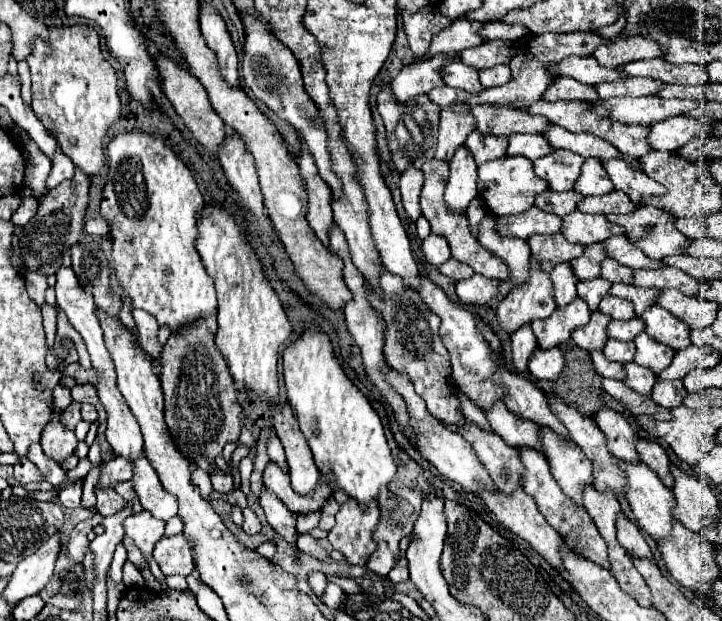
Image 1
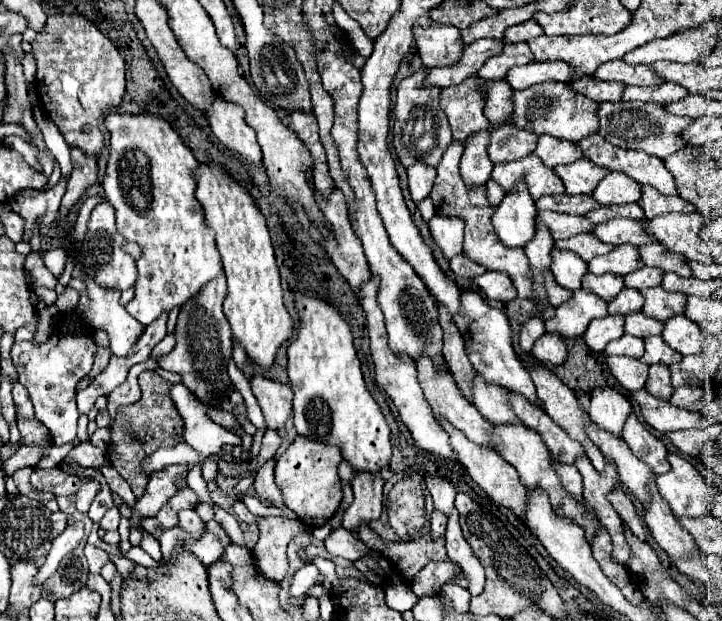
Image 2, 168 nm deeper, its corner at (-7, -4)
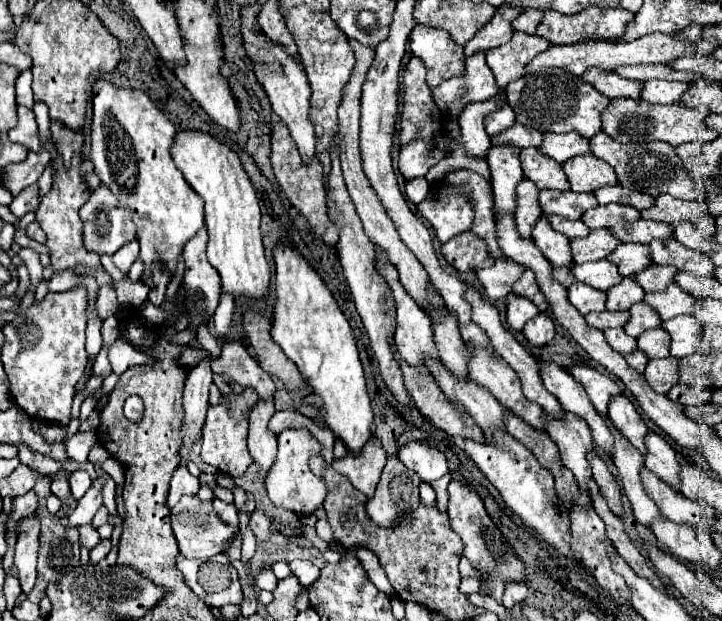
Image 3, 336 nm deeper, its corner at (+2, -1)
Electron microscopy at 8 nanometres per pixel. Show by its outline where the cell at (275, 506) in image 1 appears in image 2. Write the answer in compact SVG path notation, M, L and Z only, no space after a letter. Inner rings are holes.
M269 460L269 462L265 462L263 468L257 470L257 474L255 474L255 490L257 490L257 494L261 498L267 498L271 502L271 506L285 508L283 494L281 494L281 490L277 488L277 484L273 480L273 468L275 468L275 462Z

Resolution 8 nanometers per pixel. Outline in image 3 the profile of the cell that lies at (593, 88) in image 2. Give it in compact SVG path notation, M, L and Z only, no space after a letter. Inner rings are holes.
M588 69L584 75L584 81L592 83L602 95L614 99L614 97L626 97L626 99L638 99L642 91L642 81L630 81L624 79L612 71L602 71L602 69Z

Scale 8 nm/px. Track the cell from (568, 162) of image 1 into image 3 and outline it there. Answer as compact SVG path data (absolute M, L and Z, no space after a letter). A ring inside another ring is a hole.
M580 155L580 157L568 159L562 167L572 185L572 191L576 193L596 191L600 187L618 183L614 169L594 155Z

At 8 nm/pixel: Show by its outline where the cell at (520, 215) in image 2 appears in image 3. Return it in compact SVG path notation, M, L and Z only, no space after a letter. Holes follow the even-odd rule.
M492 145L488 149L488 165L492 171L492 189L498 213L516 211L516 185L524 177L520 167L520 147L516 145Z

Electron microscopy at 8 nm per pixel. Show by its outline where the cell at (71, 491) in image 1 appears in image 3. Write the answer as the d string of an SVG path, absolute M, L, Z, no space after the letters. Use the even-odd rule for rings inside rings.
M74 471L70 475L70 489L72 489L74 499L82 499L82 495L88 491L90 485L92 485L92 481L86 471Z

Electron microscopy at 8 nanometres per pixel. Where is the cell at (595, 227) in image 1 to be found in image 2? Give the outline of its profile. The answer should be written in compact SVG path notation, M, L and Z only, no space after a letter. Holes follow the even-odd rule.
M613 218L613 220L601 222L593 228L591 234L611 246L621 246L621 244L641 246L641 244L653 242L653 236L649 236L645 230L641 230L641 222L629 220L629 218L623 218L623 220Z

